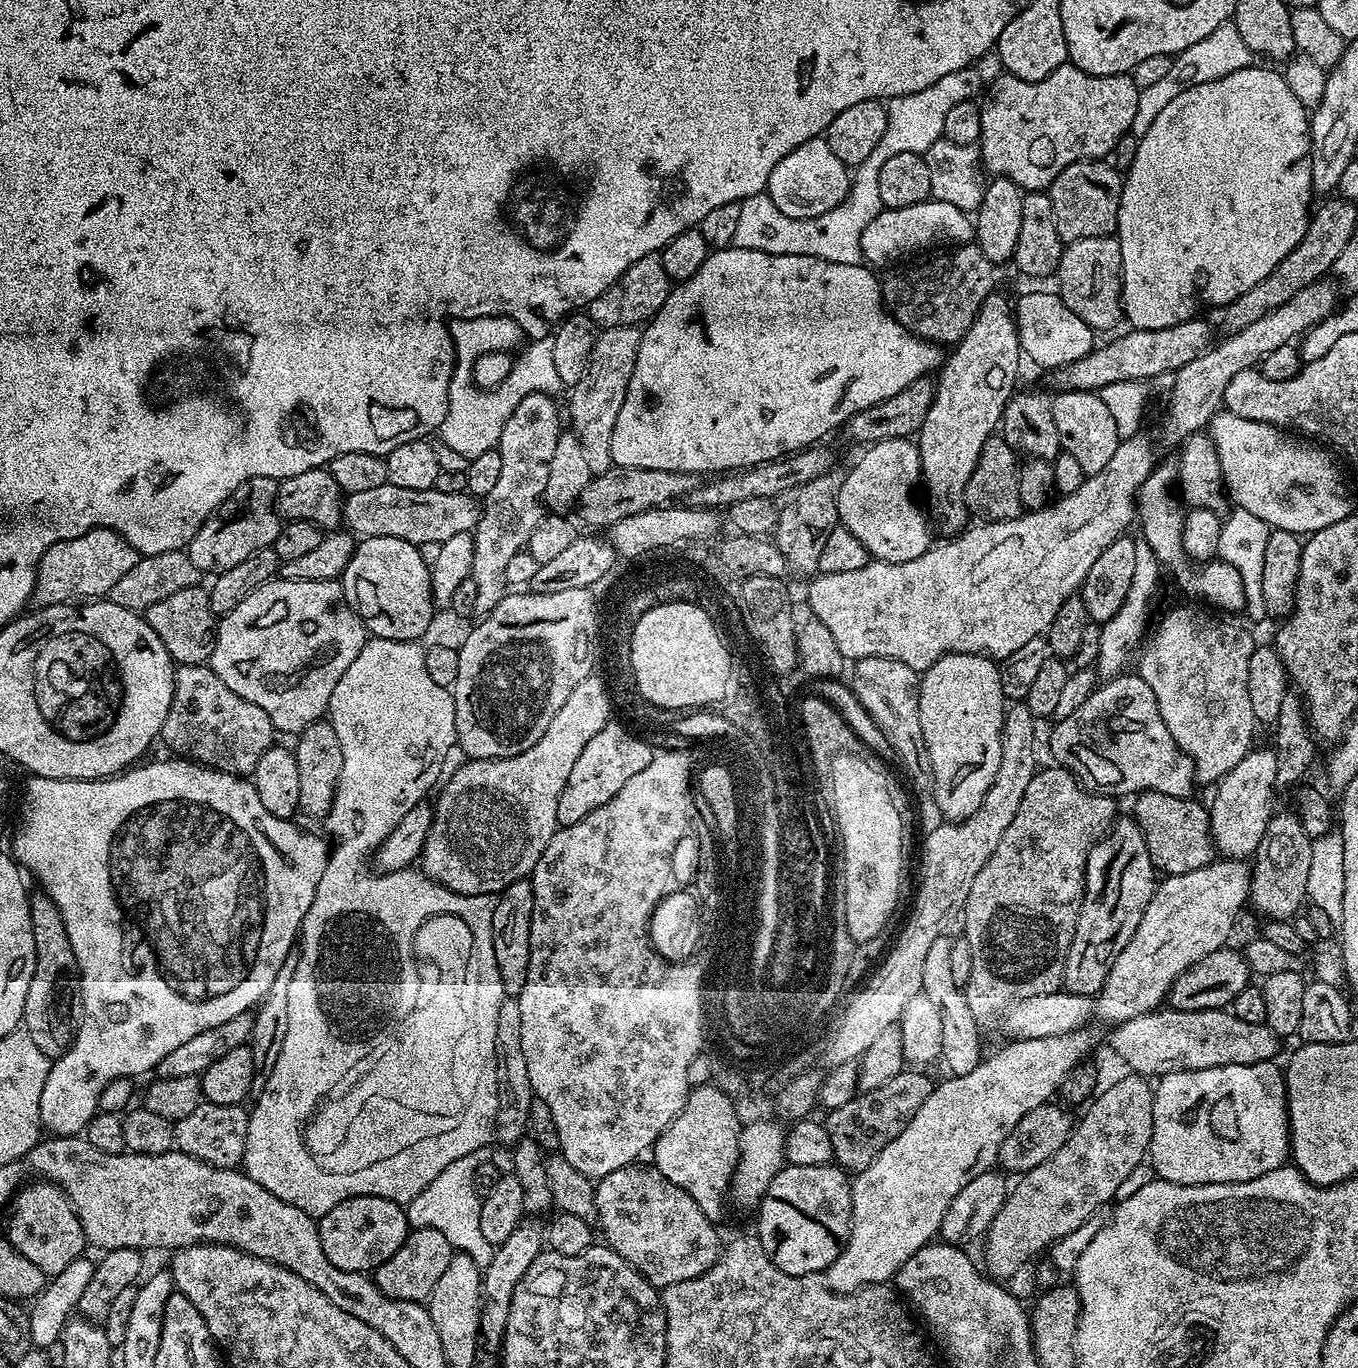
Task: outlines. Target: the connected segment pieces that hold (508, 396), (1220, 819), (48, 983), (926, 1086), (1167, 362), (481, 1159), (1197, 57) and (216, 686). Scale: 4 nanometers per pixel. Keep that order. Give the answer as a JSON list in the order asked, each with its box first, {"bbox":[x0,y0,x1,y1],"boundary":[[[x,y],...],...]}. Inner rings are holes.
[{"bbox":[438,317,562,458],"boundary":[[[492,317],[484,320],[470,318],[452,318],[447,321],[448,332],[452,335],[452,345],[456,347],[456,365],[448,391],[448,409],[446,418],[440,423],[438,436],[452,452],[463,458],[486,454],[486,450],[496,448],[500,443],[502,426],[510,414],[526,398],[535,392],[556,394],[562,388],[558,370],[554,370],[554,350],[551,335],[542,336],[525,343],[513,359],[512,369],[501,385],[494,389],[482,389],[478,384],[478,364],[481,357],[494,343],[494,325]]]},{"bbox":[1210,747,1278,858],"boundary":[[[1253,747],[1252,751],[1215,785],[1216,797],[1210,803],[1210,826],[1217,853],[1224,858],[1248,858],[1262,842],[1266,826],[1272,821],[1272,791],[1277,791],[1278,762],[1271,747]]]},{"bbox":[22,894,84,1058],"boundary":[[[37,894],[30,900],[30,926],[34,930],[34,954],[36,955],[36,969],[34,978],[30,978],[30,990],[26,990],[26,1006],[22,1021],[23,1031],[34,1038],[34,1046],[42,1050],[49,1058],[65,1056],[76,1041],[76,1032],[80,1029],[84,1015],[84,1005],[80,1002],[80,977],[78,962],[74,958],[74,946],[70,946],[70,938],[66,934],[66,922],[62,922],[62,914],[58,906],[50,897]]]},{"bbox":[823,1070,934,1174],"boundary":[[[905,1070],[894,1074],[890,1082],[878,1086],[878,1090],[860,1092],[846,1106],[838,1106],[823,1117],[824,1129],[830,1134],[830,1146],[832,1147],[832,1159],[839,1167],[849,1174],[855,1174],[866,1170],[874,1158],[918,1114],[918,1110],[926,1102],[926,1098],[932,1093],[934,1080],[927,1076],[924,1070]]]},{"bbox":[1047,318,1214,392],"boundary":[[[1193,318],[1178,326],[1162,330],[1142,330],[1132,328],[1121,336],[1113,335],[1105,348],[1093,347],[1089,356],[1078,358],[1078,362],[1064,364],[1047,373],[1047,387],[1057,392],[1095,392],[1110,388],[1114,382],[1131,380],[1155,381],[1164,372],[1175,374],[1186,362],[1194,362],[1203,352],[1208,351],[1214,343],[1212,328],[1201,318]],[[1052,387],[1052,388],[1051,388]]]},{"bbox":[405,1146,495,1270],"boundary":[[[490,1146],[479,1147],[473,1153],[450,1162],[449,1166],[405,1207],[409,1227],[438,1230],[445,1235],[455,1251],[467,1254],[481,1270],[488,1268],[493,1261],[495,1247],[482,1235],[481,1197],[474,1186],[474,1172],[479,1165],[493,1161],[492,1151]]]},{"bbox":[1131,22,1254,136],"boundary":[[[1229,22],[1218,26],[1218,30],[1206,34],[1202,42],[1194,42],[1194,46],[1176,53],[1170,71],[1157,84],[1140,89],[1138,111],[1134,113],[1131,135],[1144,136],[1146,130],[1150,130],[1150,122],[1154,122],[1154,118],[1158,118],[1158,113],[1173,98],[1178,98],[1182,90],[1190,86],[1198,86],[1202,82],[1214,82],[1214,78],[1226,78],[1226,74],[1234,74],[1234,70],[1253,67],[1253,64],[1254,54],[1250,46],[1246,46],[1242,34],[1238,34],[1235,23]]]},{"bbox":[159,663,274,777],"boundary":[[[207,663],[181,664],[174,674],[174,698],[170,702],[170,714],[166,714],[166,722],[162,722],[159,739],[169,748],[169,753],[180,758],[187,758],[205,768],[217,768],[220,772],[229,772],[231,776],[251,777],[258,766],[258,758],[273,747],[274,729],[270,717],[262,706],[254,706],[254,702],[246,702],[246,698],[238,698],[218,674]]]}]

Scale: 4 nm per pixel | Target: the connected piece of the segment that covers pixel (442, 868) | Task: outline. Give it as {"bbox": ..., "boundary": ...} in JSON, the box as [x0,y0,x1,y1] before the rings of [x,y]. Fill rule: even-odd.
{"bbox":[418,677,613,896],"boundary":[[[588,677],[574,688],[562,710],[558,710],[550,726],[546,726],[546,734],[542,734],[530,750],[522,750],[522,754],[501,760],[465,759],[464,765],[454,769],[448,781],[443,781],[444,789],[442,784],[440,797],[434,800],[430,834],[426,834],[418,861],[425,876],[467,896],[498,894],[506,886],[531,877],[538,858],[542,858],[542,850],[546,850],[550,838],[556,833],[558,798],[562,786],[566,786],[566,778],[570,778],[570,770],[574,770],[574,762],[578,762],[578,754],[582,754],[586,742],[590,742],[590,738],[613,719],[608,688],[597,678]]]}

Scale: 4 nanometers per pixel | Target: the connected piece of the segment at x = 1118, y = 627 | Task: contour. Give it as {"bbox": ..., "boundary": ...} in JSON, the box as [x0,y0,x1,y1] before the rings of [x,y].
{"bbox":[1094,540,1162,683],"boundary":[[[1138,540],[1135,544],[1137,551],[1134,561],[1134,575],[1130,580],[1130,589],[1126,599],[1114,617],[1103,621],[1099,638],[1099,656],[1094,665],[1094,671],[1099,683],[1108,683],[1125,673],[1125,668],[1134,648],[1141,645],[1146,622],[1150,614],[1150,602],[1154,591],[1158,588],[1162,565],[1146,541]]]}

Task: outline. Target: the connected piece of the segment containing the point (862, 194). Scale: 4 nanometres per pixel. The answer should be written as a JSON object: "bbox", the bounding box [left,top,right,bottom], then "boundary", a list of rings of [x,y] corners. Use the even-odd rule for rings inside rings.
{"bbox":[732,66,985,266],"boundary":[[[973,66],[954,70],[954,74],[946,74],[946,78],[938,78],[938,82],[926,86],[926,90],[892,97],[886,104],[888,121],[882,134],[882,142],[878,142],[874,154],[870,154],[866,162],[855,165],[844,200],[838,202],[832,210],[819,214],[818,218],[790,218],[782,214],[778,206],[774,206],[767,194],[751,196],[739,203],[741,217],[738,218],[732,244],[746,250],[762,250],[766,254],[798,254],[838,262],[841,266],[859,265],[864,260],[860,245],[863,231],[882,211],[878,198],[878,170],[882,170],[882,162],[886,162],[886,158],[894,158],[894,154],[925,153],[930,146],[942,139],[942,122],[946,122],[948,111],[953,106],[958,106],[958,102],[976,100],[985,88],[983,70],[980,66]]]}

